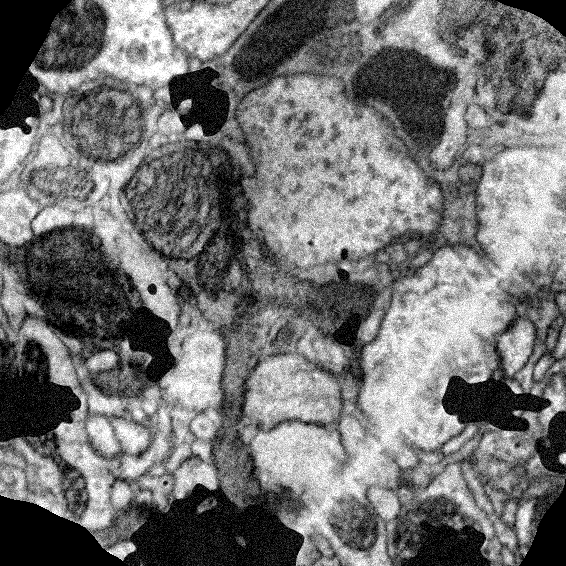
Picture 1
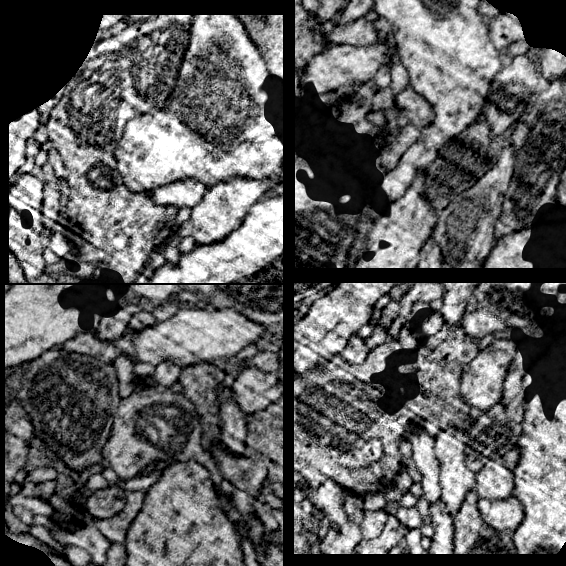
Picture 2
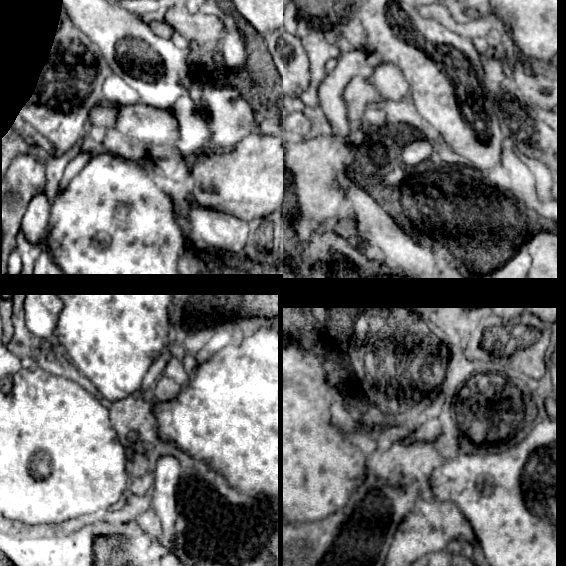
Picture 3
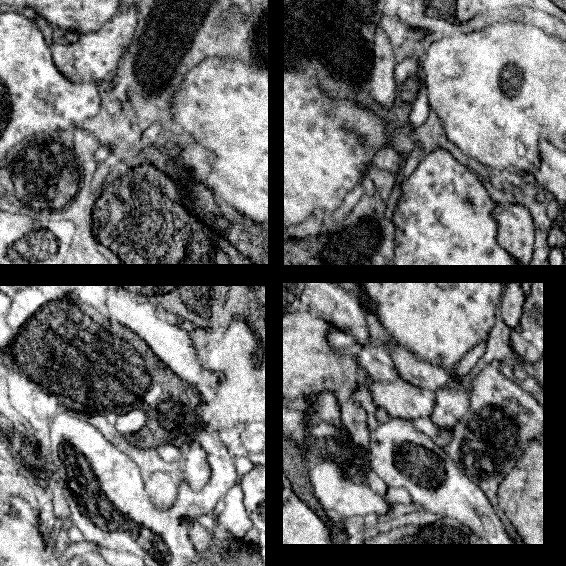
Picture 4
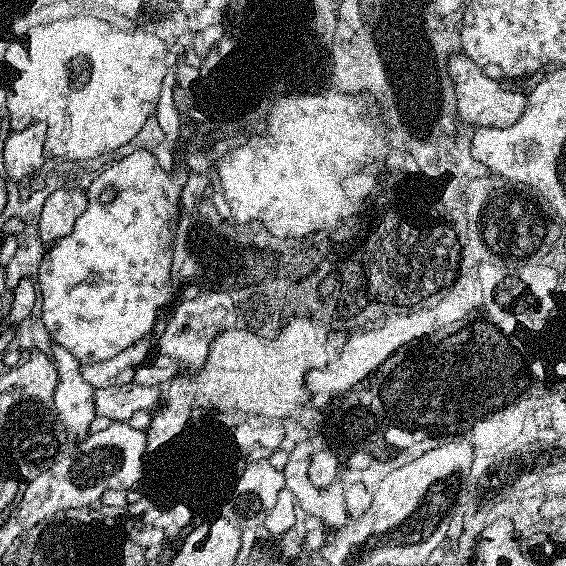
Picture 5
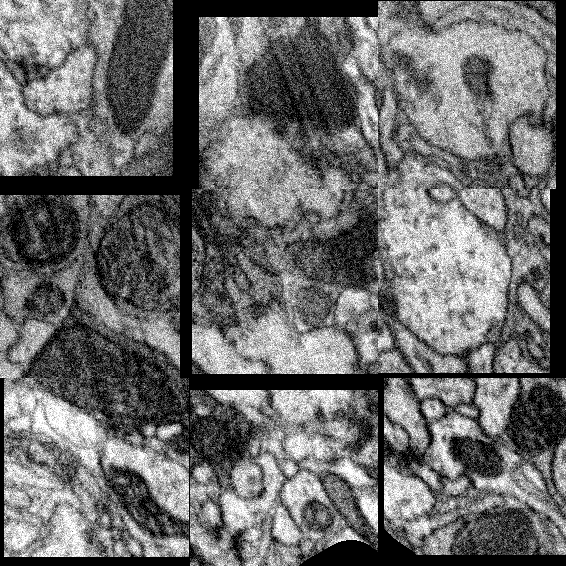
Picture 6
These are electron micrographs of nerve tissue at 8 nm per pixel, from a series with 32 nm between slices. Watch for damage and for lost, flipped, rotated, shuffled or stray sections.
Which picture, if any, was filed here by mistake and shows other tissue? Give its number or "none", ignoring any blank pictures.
2

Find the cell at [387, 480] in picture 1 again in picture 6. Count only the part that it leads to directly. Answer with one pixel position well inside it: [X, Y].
[453, 390]

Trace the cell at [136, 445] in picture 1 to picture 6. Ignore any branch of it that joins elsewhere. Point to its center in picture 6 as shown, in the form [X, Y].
[248, 478]

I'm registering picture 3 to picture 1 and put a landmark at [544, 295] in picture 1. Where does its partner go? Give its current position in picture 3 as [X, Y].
[29, 360]

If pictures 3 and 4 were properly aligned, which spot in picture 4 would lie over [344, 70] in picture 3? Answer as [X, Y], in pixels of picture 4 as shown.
[208, 497]

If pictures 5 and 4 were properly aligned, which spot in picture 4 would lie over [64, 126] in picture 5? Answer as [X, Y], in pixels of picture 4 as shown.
[520, 137]

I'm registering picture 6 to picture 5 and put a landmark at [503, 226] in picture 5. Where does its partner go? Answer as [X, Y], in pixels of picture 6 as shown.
[53, 232]

